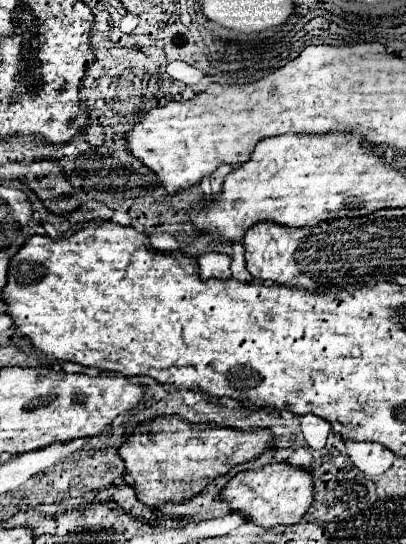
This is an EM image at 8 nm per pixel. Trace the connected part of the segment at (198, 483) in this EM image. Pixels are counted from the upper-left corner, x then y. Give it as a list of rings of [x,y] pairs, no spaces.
[[[184,426],[180,432],[152,432],[136,430],[118,450],[124,460],[126,472],[134,478],[136,498],[146,506],[156,506],[158,502],[184,502],[200,494],[214,478],[228,474],[234,466],[258,458],[266,448],[270,448],[272,432],[264,430],[234,430],[234,428],[212,428],[212,426]]]

